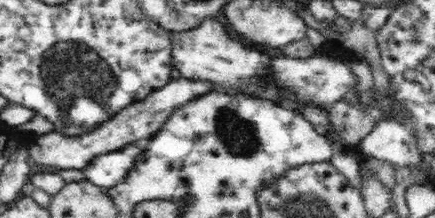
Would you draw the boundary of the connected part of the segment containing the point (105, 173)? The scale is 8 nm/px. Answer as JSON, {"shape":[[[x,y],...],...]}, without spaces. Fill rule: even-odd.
{"shape":[[[135,143],[124,146],[122,150],[116,150],[112,155],[98,156],[81,170],[84,178],[96,186],[106,188],[123,181],[125,172],[133,163],[133,158],[141,153],[143,143]]]}

